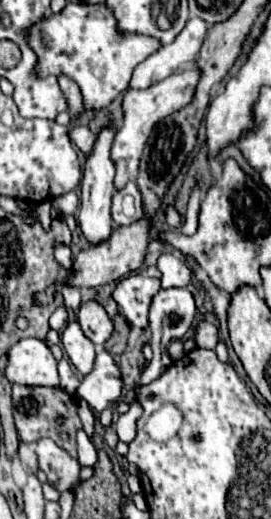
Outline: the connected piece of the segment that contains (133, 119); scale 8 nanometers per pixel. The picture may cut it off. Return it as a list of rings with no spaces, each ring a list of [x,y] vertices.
[[[189,68],[185,72],[179,72],[179,74],[173,74],[173,76],[165,78],[165,80],[161,80],[159,84],[153,84],[147,90],[133,90],[133,88],[127,90],[127,94],[123,98],[125,120],[123,120],[123,126],[115,134],[113,148],[111,148],[111,158],[115,160],[115,168],[117,168],[115,188],[123,188],[129,182],[129,178],[137,172],[139,156],[143,152],[143,146],[145,146],[153,126],[161,118],[169,116],[171,112],[177,112],[181,106],[187,106],[191,102],[197,80],[199,80],[199,70],[197,68]]]

